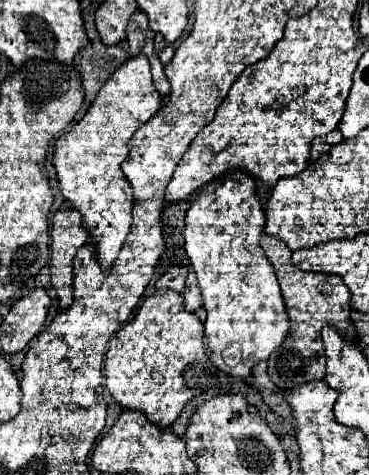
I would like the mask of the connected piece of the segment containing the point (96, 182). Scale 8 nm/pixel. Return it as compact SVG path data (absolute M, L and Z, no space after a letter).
M146 55L130 57L104 83L104 87L98 91L86 115L68 133L62 133L54 143L54 167L58 173L62 195L66 201L70 201L74 209L80 211L82 223L90 233L90 241L94 241L98 249L98 261L102 269L110 269L110 265L116 261L132 226L132 203L134 203L132 185L120 169L120 163L128 157L126 143L142 123L146 123L154 113L158 113L160 107L162 107L162 97L152 85L152 73Z

